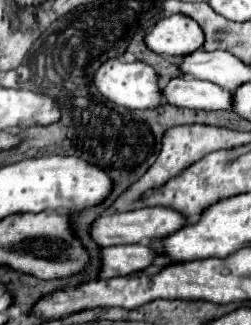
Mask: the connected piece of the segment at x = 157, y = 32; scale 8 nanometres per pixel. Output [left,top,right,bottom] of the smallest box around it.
[146,16,204,58]

